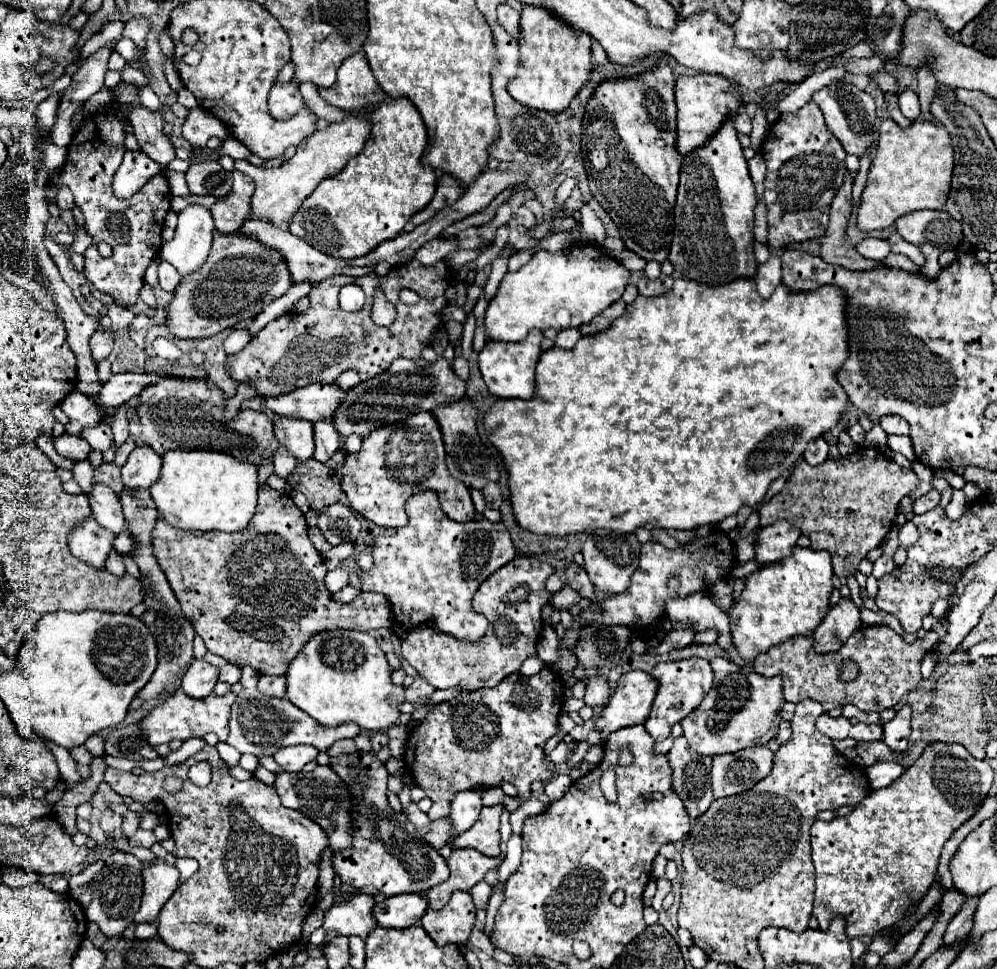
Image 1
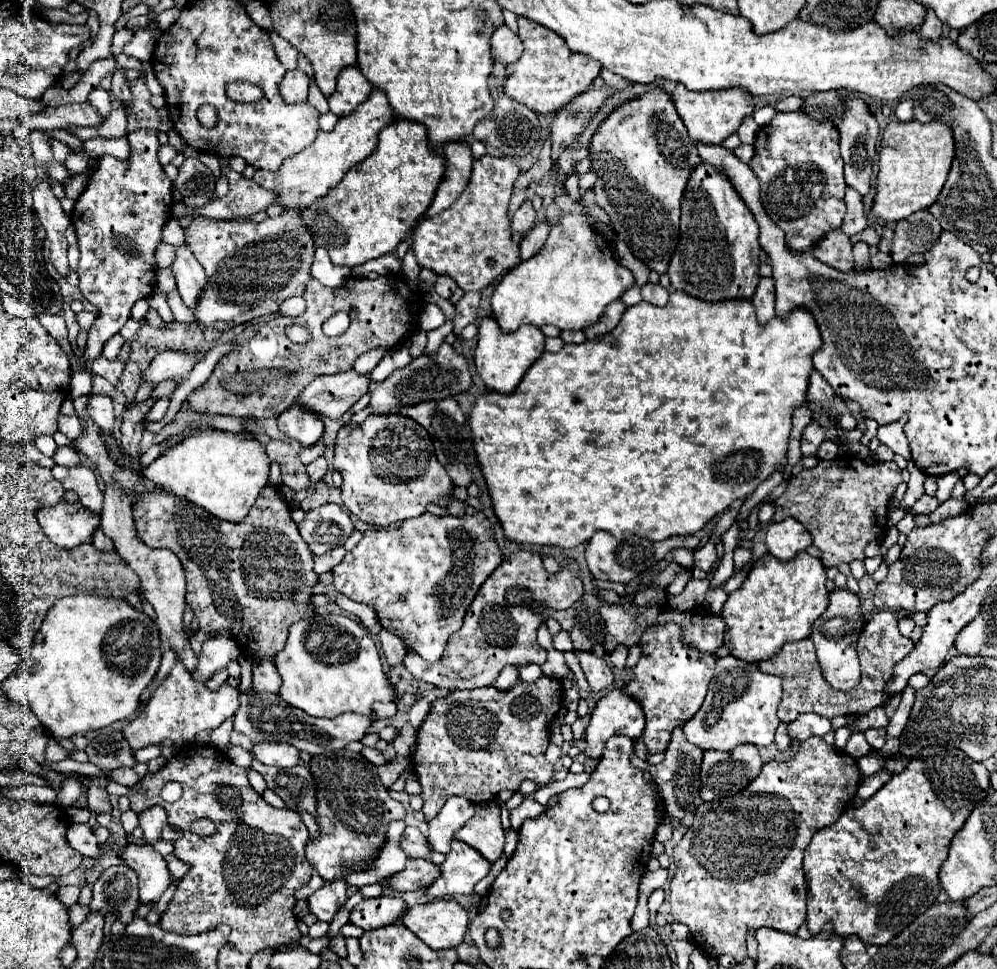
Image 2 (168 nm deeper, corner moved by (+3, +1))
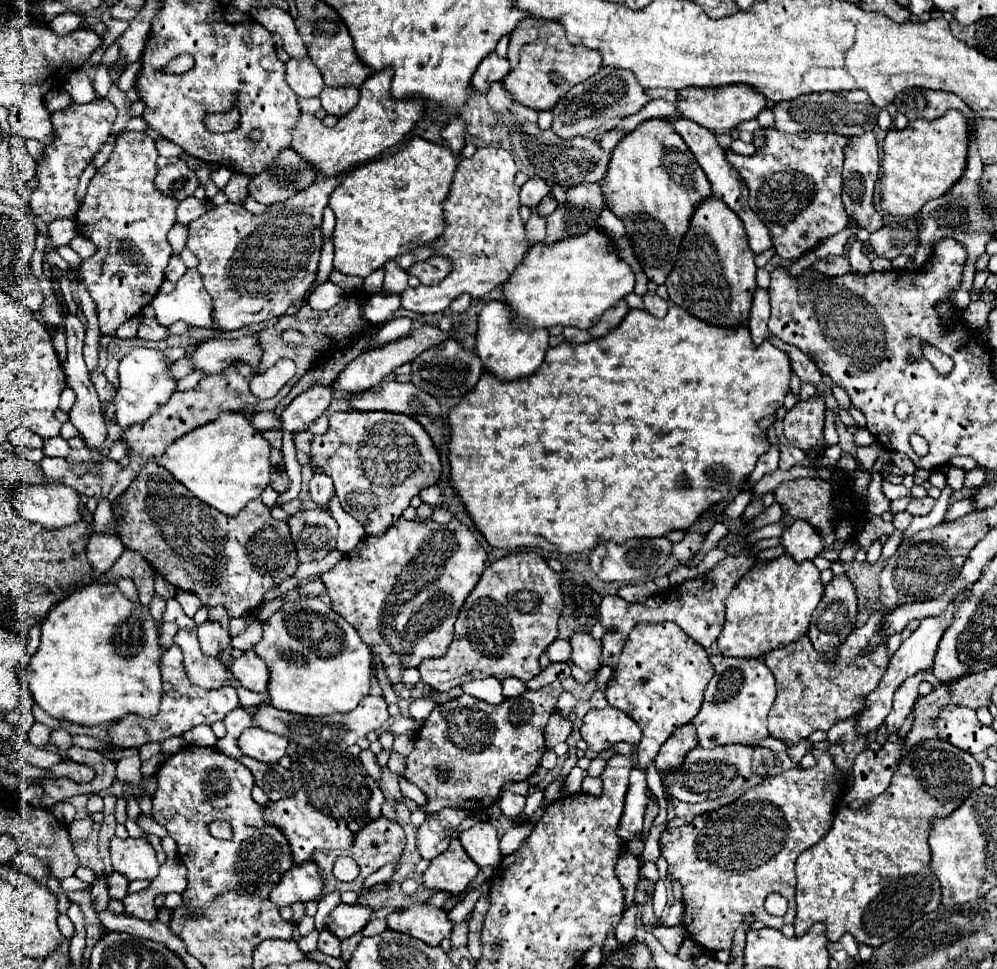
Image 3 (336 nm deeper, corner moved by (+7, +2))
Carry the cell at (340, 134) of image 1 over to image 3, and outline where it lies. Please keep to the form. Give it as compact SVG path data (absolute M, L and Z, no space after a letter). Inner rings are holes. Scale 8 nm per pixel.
M374 72L368 76L360 88L358 106L342 116L334 128L326 128L312 114L300 116L298 128L294 130L292 150L316 170L316 178L336 178L350 166L384 154L388 148L400 142L422 118L422 112L418 112L418 104L414 104L414 100L394 100L390 96L390 82L392 72Z

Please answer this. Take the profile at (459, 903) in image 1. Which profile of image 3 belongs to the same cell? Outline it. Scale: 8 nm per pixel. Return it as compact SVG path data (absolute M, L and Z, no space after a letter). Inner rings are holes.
M414 904L388 916L388 928L422 940L428 946L438 946L444 938L450 938L452 926L448 912L430 904Z

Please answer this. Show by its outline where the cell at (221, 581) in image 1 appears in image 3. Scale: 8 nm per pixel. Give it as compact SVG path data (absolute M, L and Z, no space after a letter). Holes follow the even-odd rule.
M150 460L118 500L126 508L126 516L120 522L120 538L124 536L124 546L146 556L146 560L154 564L170 584L196 594L206 610L224 606L230 618L244 616L262 604L268 590L280 586L298 570L296 548L288 524L274 520L270 508L260 498L248 502L240 514L224 516L216 508L200 502L192 492L176 482L170 472Z

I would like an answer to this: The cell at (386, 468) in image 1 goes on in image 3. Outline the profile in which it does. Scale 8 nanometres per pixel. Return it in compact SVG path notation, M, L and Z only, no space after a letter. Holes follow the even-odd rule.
M334 412L330 416L330 430L324 436L314 436L312 450L310 450L312 464L316 472L324 472L334 480L336 494L346 514L358 520L366 534L378 536L386 532L410 506L410 500L420 494L422 488L428 488L438 482L440 478L440 456L428 436L428 432L414 422L410 416L392 414L392 412Z

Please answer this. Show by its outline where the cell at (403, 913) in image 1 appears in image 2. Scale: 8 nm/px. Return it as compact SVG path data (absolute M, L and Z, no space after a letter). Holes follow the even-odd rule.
M376 897L376 899L364 899L360 901L354 911L350 911L350 923L358 925L366 931L378 929L384 925L390 925L394 921L400 921L402 913L406 911L406 903L400 897Z

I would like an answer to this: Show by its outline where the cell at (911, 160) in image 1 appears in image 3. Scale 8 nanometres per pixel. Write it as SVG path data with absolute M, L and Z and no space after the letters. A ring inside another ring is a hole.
M948 112L938 120L914 120L904 130L888 130L882 150L882 178L880 178L880 204L884 214L916 216L920 208L948 188L962 176L966 166L970 128L960 112Z

